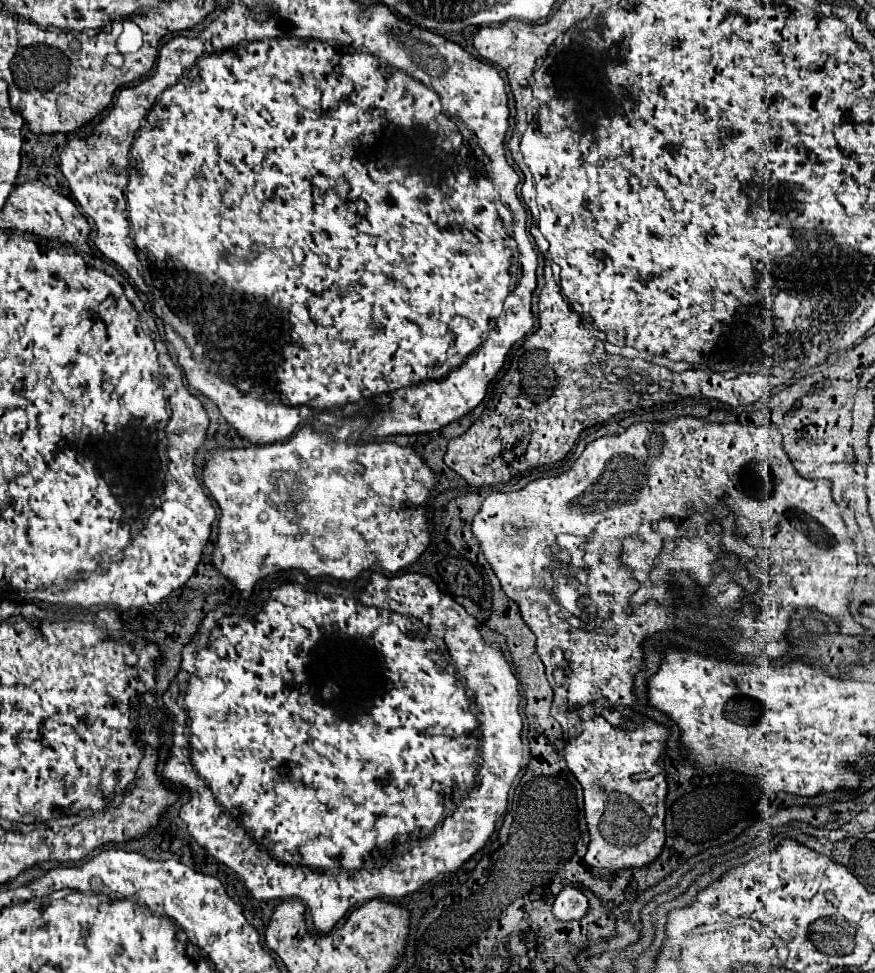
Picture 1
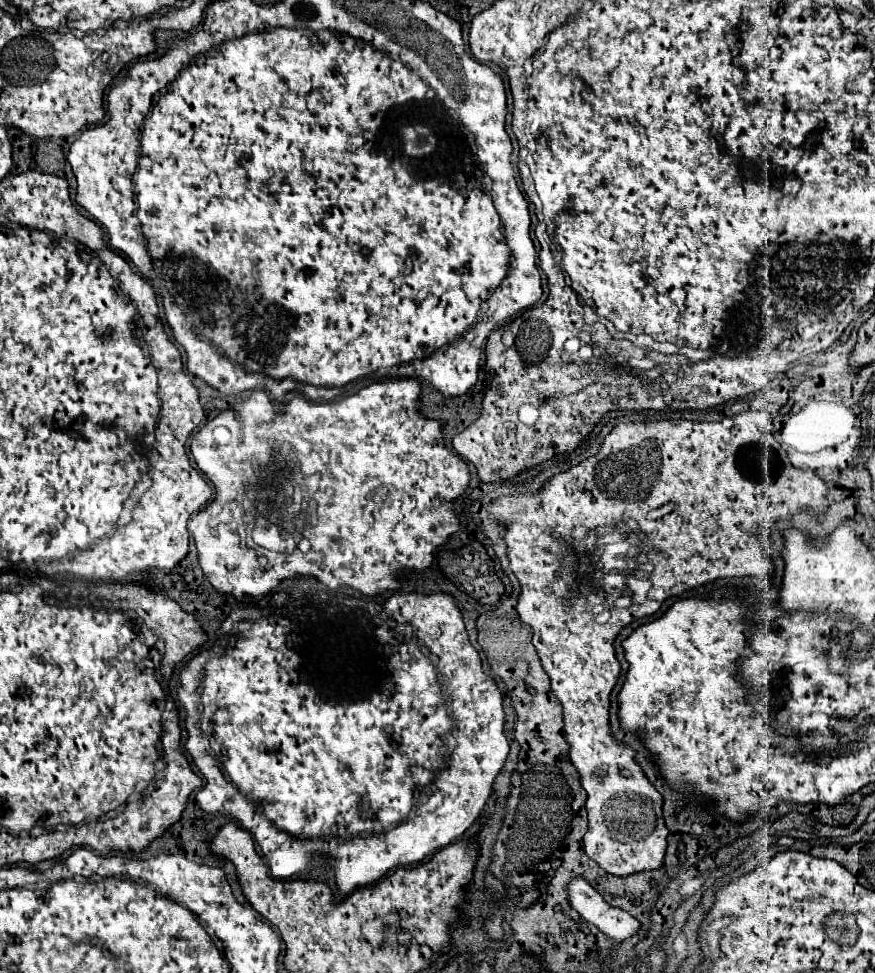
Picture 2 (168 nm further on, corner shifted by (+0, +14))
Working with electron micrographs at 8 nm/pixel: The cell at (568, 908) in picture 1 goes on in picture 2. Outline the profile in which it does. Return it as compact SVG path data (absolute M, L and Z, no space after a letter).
M574 876L568 882L568 902L570 906L586 920L598 926L610 940L622 942L638 930L638 920L630 916L626 910L612 908L604 902L604 898L584 880L582 876Z

